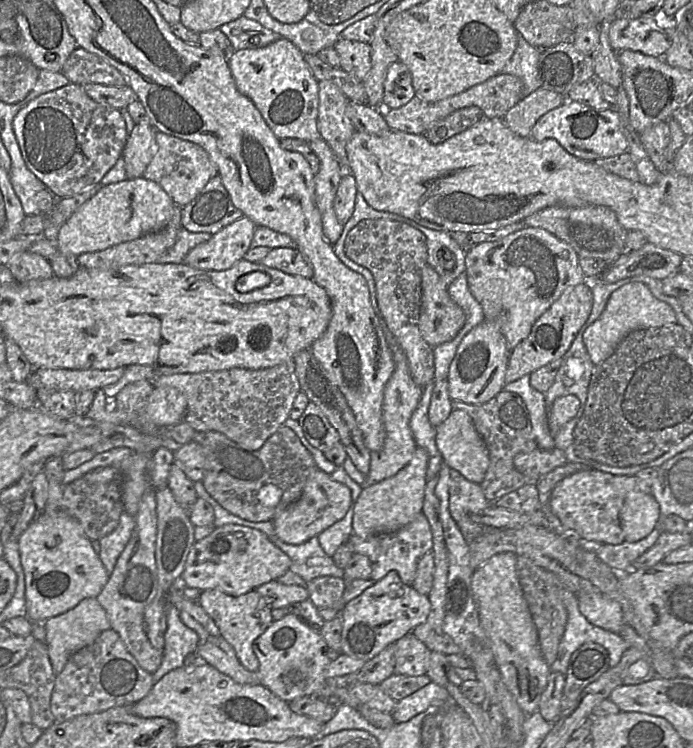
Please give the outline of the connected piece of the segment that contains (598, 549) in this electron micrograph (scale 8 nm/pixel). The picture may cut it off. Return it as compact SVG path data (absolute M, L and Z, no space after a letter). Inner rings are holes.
M655 528L649 535L637 542L624 541L623 543L617 545L592 544L592 550L595 551L597 557L612 570L616 571L619 574L627 573L627 571L632 569L632 563L655 544L660 533L663 531L665 530Z

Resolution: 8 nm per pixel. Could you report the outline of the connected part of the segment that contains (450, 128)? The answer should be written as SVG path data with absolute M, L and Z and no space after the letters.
M477 106L458 109L434 123L424 134L432 144L439 144L465 131L484 117Z

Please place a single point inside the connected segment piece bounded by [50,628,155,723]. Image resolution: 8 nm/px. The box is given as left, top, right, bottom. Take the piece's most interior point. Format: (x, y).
(103, 675)

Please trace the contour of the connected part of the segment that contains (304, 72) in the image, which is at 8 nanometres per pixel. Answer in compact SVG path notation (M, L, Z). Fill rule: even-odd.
M281 37L265 47L234 51L228 57L228 64L238 91L255 104L277 138L298 138L310 143L321 137L317 126L319 81L304 60L303 53L291 41Z

